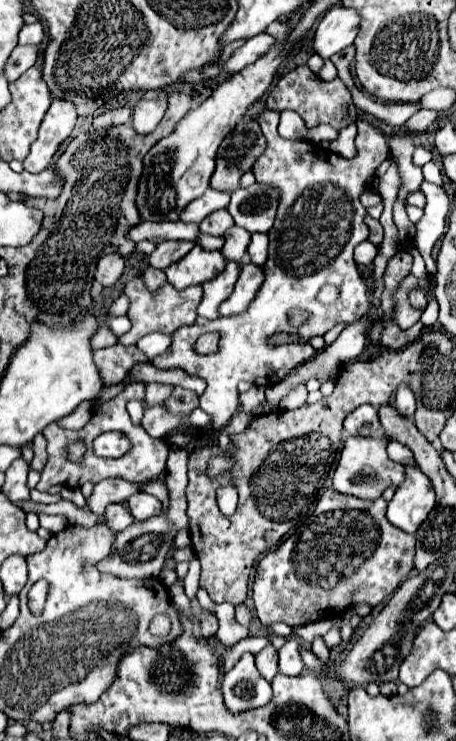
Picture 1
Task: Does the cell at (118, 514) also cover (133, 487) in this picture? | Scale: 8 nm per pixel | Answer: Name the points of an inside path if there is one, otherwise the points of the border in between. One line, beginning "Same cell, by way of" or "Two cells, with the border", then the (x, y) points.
Two cells, with the border (105, 523), (105, 510), (109, 504), (126, 504)

